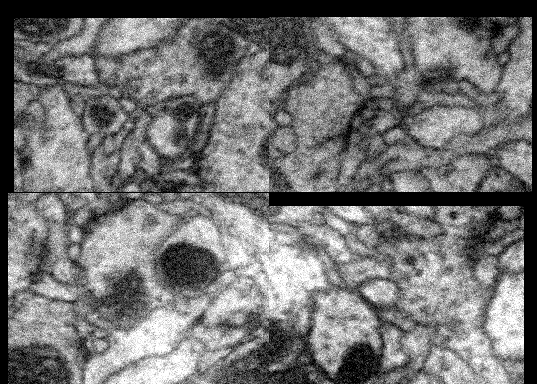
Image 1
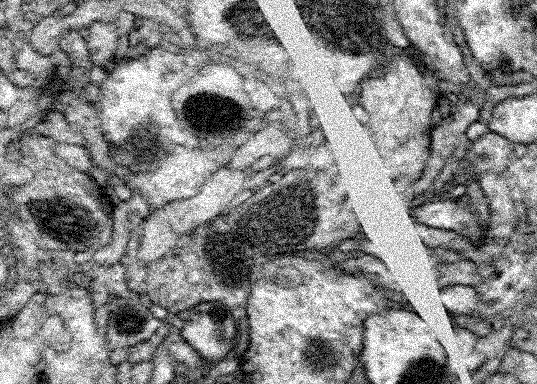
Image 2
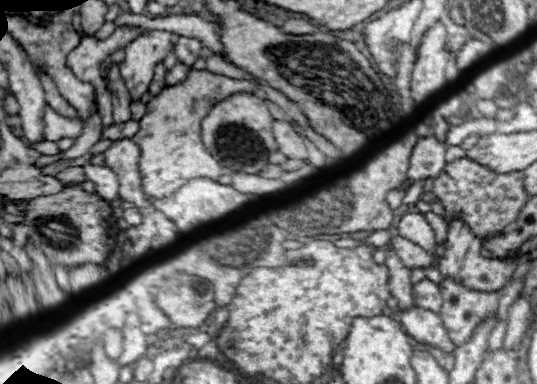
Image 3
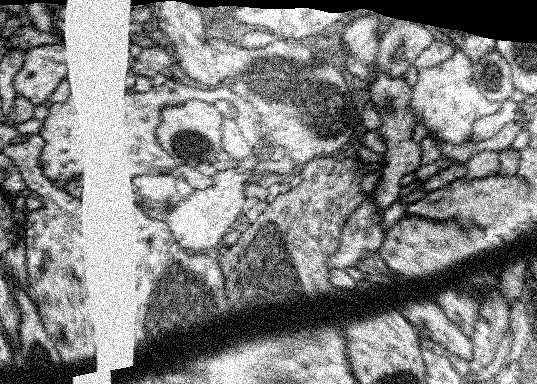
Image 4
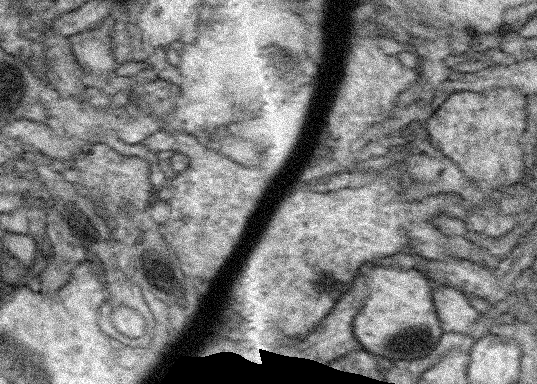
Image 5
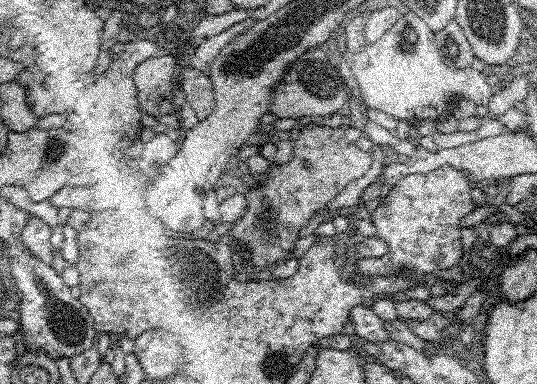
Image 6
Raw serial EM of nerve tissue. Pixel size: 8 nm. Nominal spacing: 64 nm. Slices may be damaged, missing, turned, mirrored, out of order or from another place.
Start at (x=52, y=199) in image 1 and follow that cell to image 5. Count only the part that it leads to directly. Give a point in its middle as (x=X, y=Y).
(x=158, y=61)

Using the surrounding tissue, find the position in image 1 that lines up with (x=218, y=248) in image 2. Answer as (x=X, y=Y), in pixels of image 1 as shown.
(x=207, y=40)

